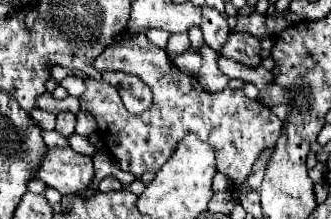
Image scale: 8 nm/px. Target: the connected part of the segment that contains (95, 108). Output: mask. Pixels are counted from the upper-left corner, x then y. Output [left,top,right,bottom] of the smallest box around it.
[81,31,283,190]

